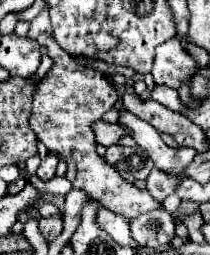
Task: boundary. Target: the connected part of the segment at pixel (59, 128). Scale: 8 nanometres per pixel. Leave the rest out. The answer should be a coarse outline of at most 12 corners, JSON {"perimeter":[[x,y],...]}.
{"perimeter":[[50,35],[54,65],[29,125],[76,161],[74,187],[132,221],[162,207],[96,153],[92,123],[116,105],[100,71]]}

